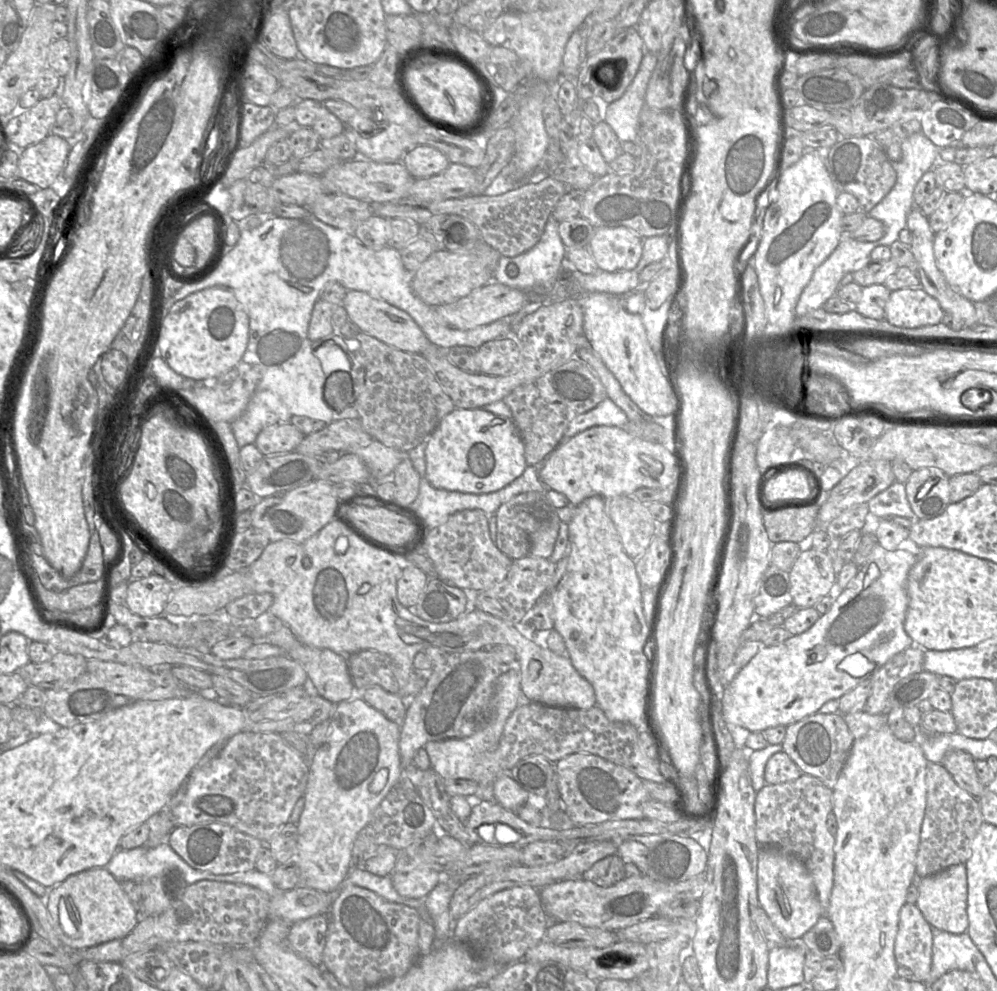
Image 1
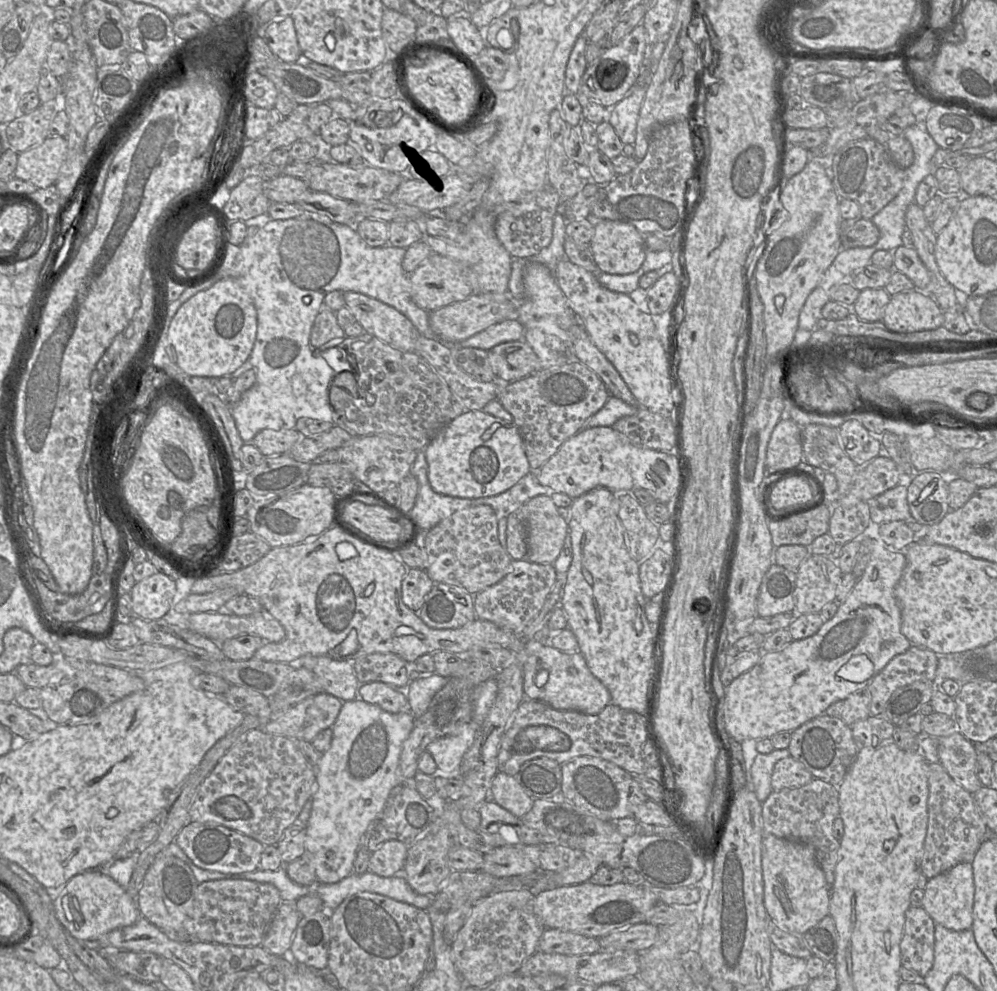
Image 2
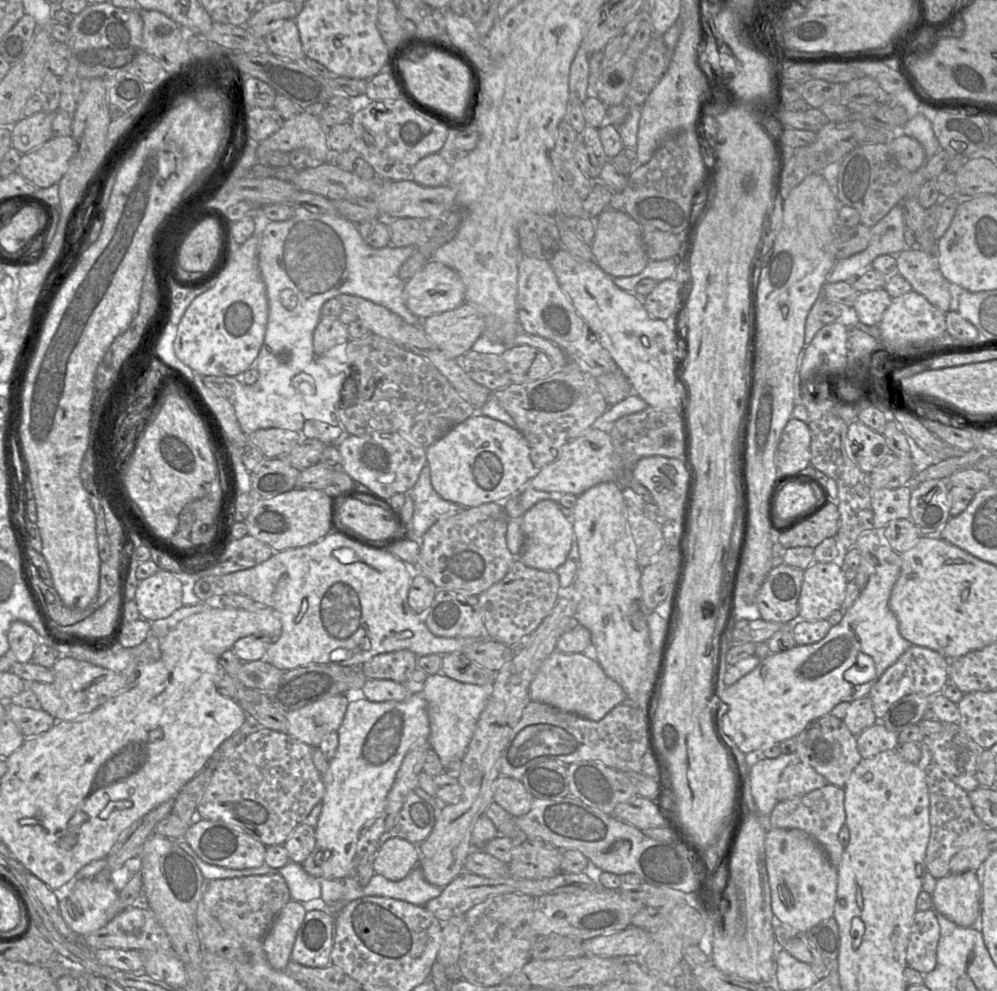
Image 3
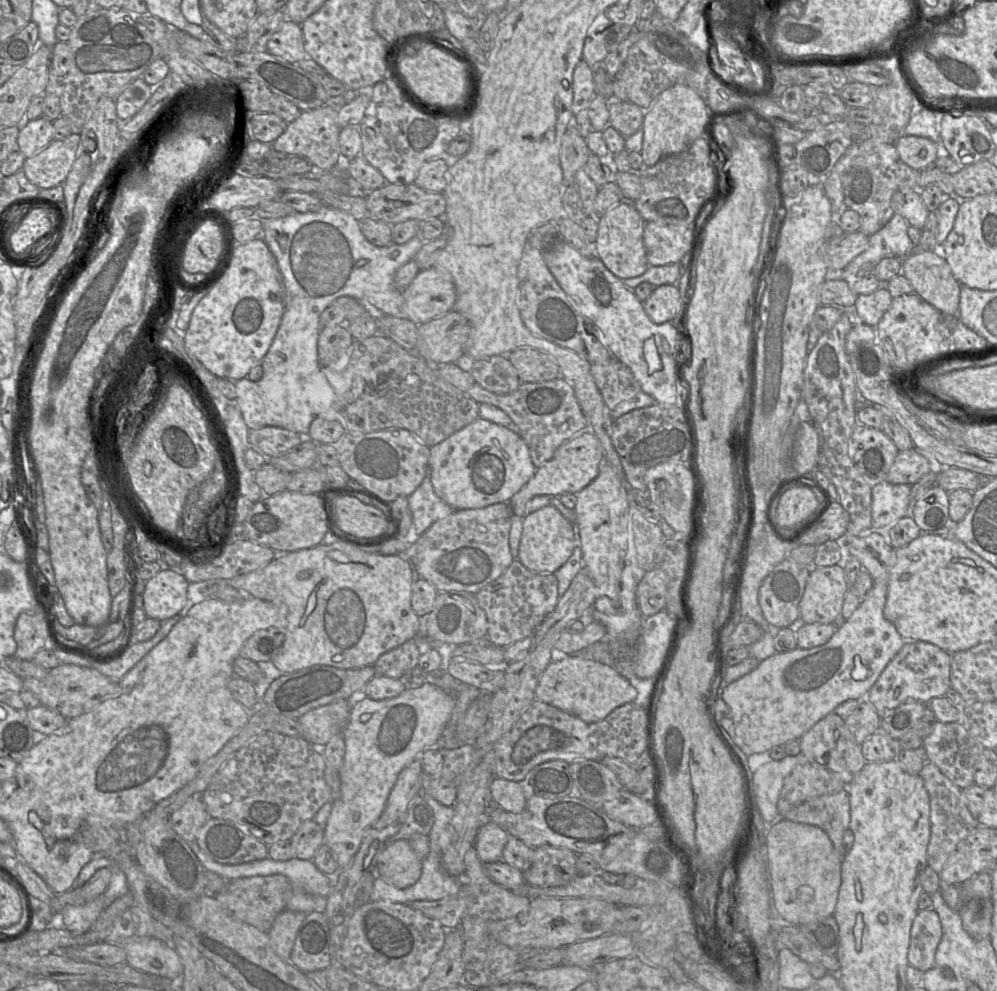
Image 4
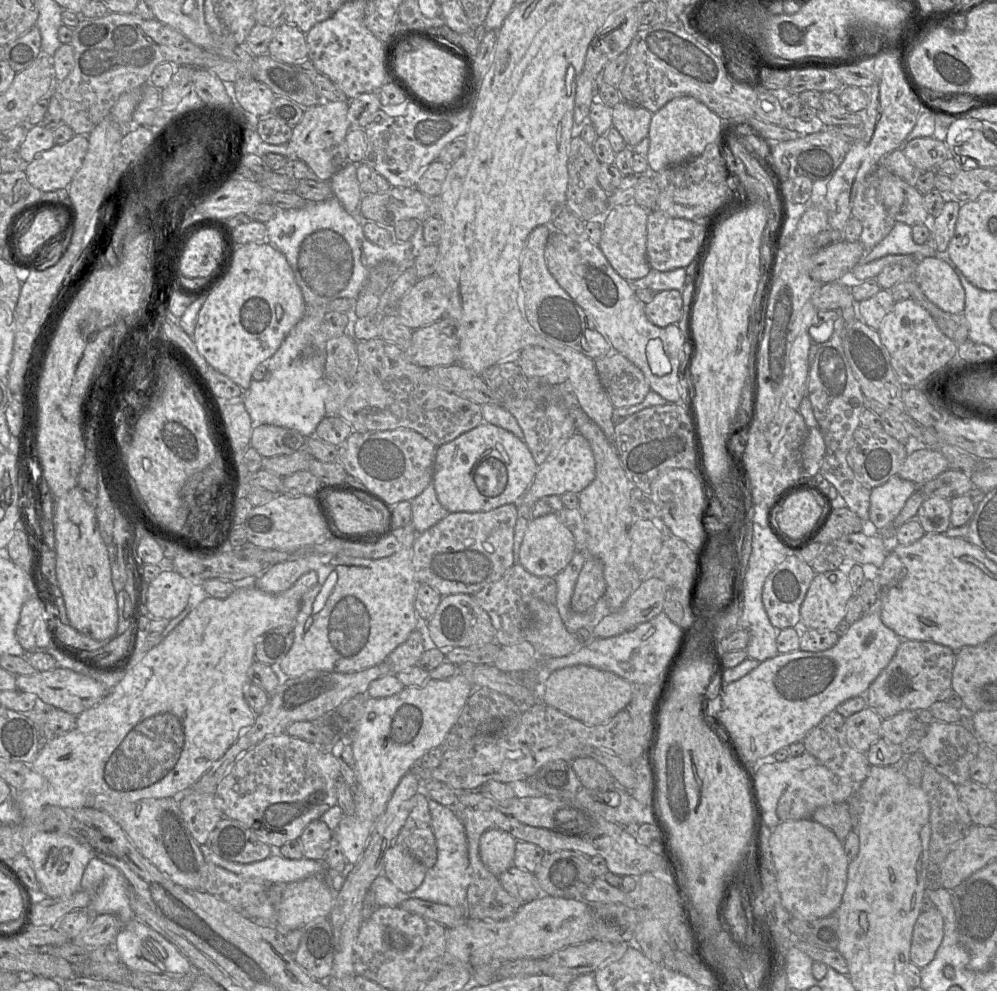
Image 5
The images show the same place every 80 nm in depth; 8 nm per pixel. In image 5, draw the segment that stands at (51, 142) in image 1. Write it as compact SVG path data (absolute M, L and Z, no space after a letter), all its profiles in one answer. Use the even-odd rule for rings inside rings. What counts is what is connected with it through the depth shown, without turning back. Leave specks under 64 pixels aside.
M74 135L70 141L55 144L31 162L24 163L30 184L41 192L67 188L82 165L88 145L88 135Z

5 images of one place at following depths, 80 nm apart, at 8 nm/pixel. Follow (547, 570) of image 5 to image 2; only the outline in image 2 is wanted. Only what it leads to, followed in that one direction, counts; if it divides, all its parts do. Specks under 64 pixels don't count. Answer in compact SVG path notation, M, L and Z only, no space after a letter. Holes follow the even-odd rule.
M547 495L529 499L517 510L527 534L526 559L538 564L553 564L568 533L567 522Z

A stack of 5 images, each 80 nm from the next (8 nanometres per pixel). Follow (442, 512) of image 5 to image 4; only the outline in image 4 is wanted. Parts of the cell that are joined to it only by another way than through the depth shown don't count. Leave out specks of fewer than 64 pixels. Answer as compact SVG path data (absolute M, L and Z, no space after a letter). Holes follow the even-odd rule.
M428 466L428 473L423 479L422 483L411 495L408 496L408 506L409 506L409 510L412 513L412 535L414 537L421 536L434 522L444 519L445 517L449 516L451 513L455 511L454 508L452 508L450 505L442 501L435 494L432 486L432 482L431 482L429 466Z

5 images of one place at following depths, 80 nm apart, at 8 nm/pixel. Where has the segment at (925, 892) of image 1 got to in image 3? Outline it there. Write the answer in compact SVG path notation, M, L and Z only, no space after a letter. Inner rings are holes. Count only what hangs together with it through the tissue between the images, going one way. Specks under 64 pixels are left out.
M969 870L937 879L931 894L932 908L960 927L978 925L981 886L976 872Z

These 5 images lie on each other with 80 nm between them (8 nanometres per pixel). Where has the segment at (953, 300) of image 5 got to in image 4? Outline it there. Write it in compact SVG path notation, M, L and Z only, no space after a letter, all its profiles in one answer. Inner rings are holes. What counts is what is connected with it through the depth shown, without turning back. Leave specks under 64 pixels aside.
M937 249L912 252L902 260L902 274L921 299L942 314L958 315L960 283Z

